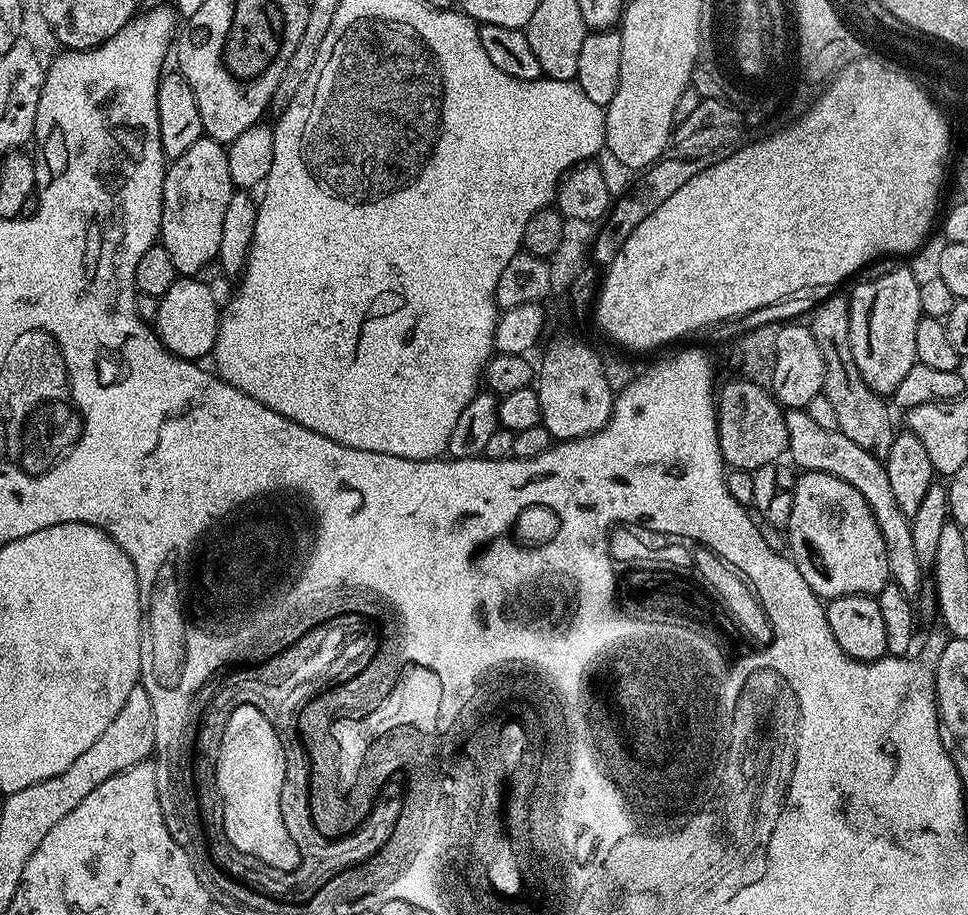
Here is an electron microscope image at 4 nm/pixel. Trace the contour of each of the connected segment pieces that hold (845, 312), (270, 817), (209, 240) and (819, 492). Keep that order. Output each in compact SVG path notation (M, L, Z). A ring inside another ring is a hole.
M832 296L824 300L816 308L816 313L810 319L810 327L814 334L814 342L818 342L818 350L824 363L824 390L822 395L830 398L834 406L834 414L838 418L838 430L860 446L862 450L871 452L877 458L887 457L894 429L892 420L888 417L889 405L881 393L876 392L860 377L858 366L854 362L854 354L848 339L850 338L849 297Z
M256 705L238 706L234 714L230 714L230 722L226 722L226 734L222 734L221 756L217 762L216 781L224 803L224 833L233 846L260 860L263 867L273 872L292 874L302 863L302 857L298 846L294 846L294 838L290 838L290 833L286 831L286 822L282 822L282 778L286 778L286 754L274 726Z
M202 138L194 142L182 158L167 165L159 243L170 254L170 262L181 277L195 277L216 260L218 246L222 246L222 222L233 191L225 145L216 140Z
M821 472L797 475L786 535L792 563L806 578L806 586L821 598L878 594L889 583L888 559L876 519L854 486L841 479Z

